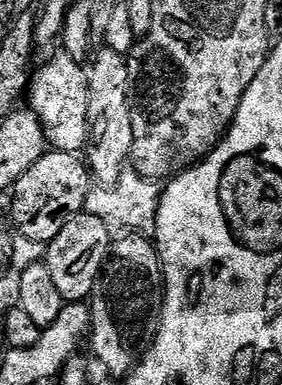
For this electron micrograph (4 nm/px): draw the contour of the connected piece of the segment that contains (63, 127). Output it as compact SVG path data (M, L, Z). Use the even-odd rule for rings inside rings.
M60 51L44 66L35 70L30 81L30 108L44 124L48 144L58 153L79 154L88 144L88 116L90 115L90 83L88 69L70 54Z

